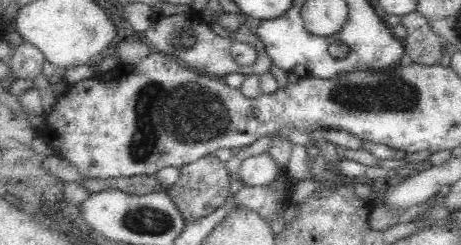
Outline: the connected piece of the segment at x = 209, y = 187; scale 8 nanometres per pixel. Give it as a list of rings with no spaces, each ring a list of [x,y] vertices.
[[[209,154],[199,157],[197,161],[192,161],[180,167],[180,174],[177,181],[170,186],[168,194],[175,202],[177,209],[183,214],[185,219],[199,219],[209,215],[214,209],[221,207],[225,201],[231,197],[226,162]]]

